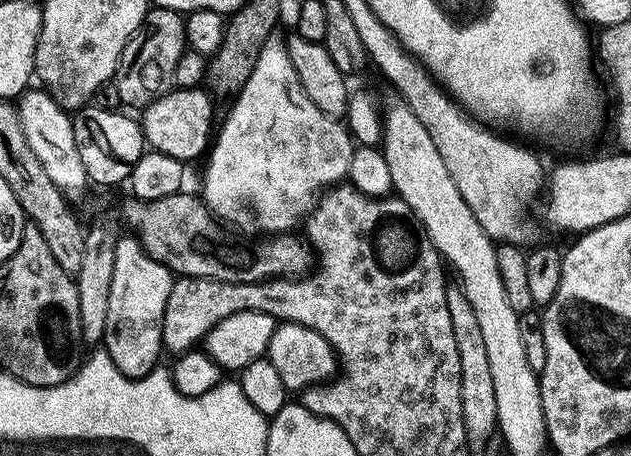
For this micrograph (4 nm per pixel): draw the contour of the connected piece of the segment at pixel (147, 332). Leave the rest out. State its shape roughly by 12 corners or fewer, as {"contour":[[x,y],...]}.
{"contour":[[140,238],[115,248],[103,348],[146,378],[166,353],[173,271]]}

